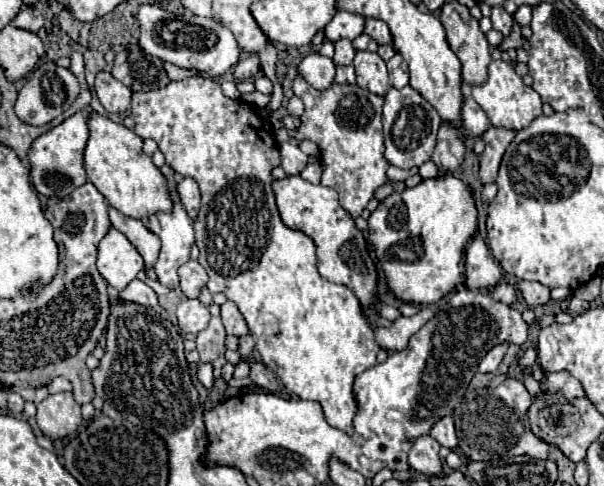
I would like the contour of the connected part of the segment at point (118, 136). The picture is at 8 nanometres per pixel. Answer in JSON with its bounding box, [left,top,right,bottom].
[85,112,171,218]

